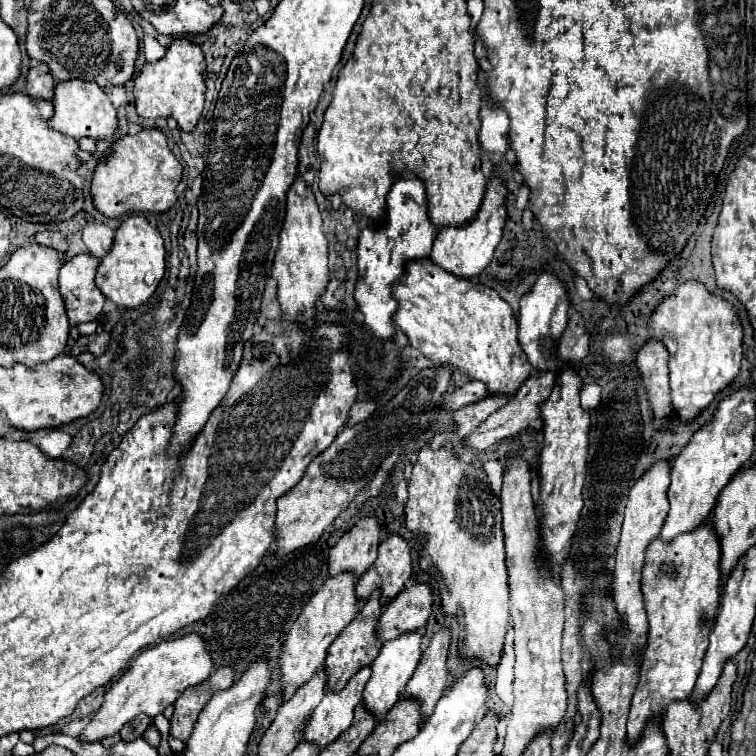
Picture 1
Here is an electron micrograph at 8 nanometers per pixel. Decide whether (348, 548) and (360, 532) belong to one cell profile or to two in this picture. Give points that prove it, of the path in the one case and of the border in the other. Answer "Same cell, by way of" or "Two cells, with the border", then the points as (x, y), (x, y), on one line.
Same cell, by way of (352, 539)

